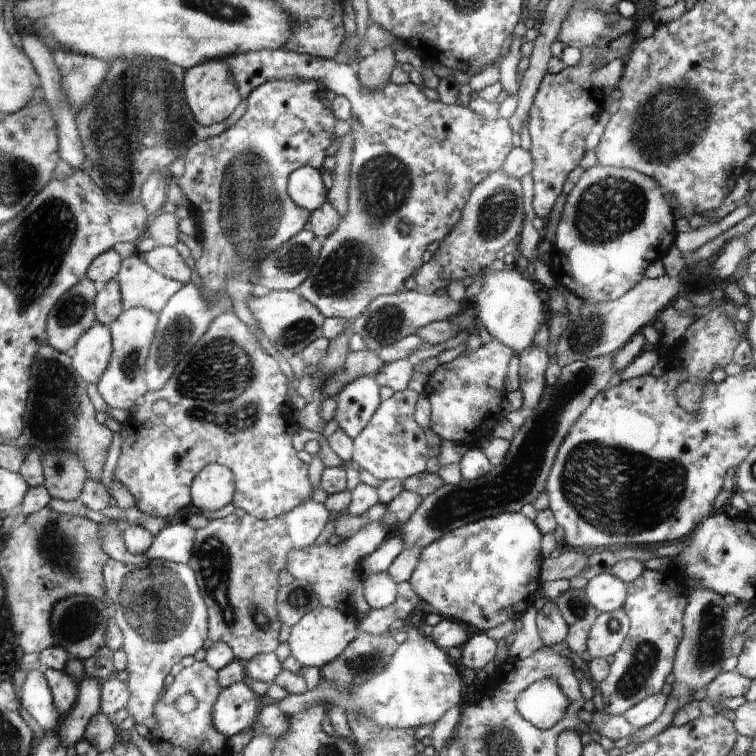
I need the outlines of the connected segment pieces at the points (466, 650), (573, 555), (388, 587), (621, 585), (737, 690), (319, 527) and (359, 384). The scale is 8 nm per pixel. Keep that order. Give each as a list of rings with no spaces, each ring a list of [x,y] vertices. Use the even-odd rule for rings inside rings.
[[[478,632],[470,636],[461,648],[460,666],[466,670],[475,671],[476,668],[484,668],[496,654],[496,642],[488,638],[485,632]]]
[[[563,548],[560,556],[555,560],[545,558],[540,570],[540,581],[554,581],[559,579],[571,580],[579,576],[586,565],[588,555],[581,551]]]
[[[386,572],[369,573],[362,579],[363,596],[372,609],[388,607],[397,596],[397,584]]]
[[[605,570],[587,580],[583,592],[597,612],[610,613],[623,607],[627,599],[627,584]]]
[[[735,670],[732,672],[719,673],[708,684],[706,701],[714,706],[717,702],[721,706],[721,700],[734,696],[745,696],[751,687],[751,680],[746,675],[739,674]]]
[[[313,500],[303,502],[283,515],[287,522],[287,533],[291,536],[294,548],[304,548],[314,544],[330,518],[330,512],[324,503]]]
[[[368,376],[350,382],[336,394],[337,407],[333,418],[338,428],[352,440],[368,425],[378,409],[381,402],[379,388],[376,380]]]

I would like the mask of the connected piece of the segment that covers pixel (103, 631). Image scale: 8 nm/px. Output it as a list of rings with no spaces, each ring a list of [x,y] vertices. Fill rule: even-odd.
[[[76,596],[56,606],[56,614],[52,616],[52,630],[56,630],[56,642],[68,648],[72,658],[82,658],[85,662],[92,656],[96,656],[98,650],[108,644],[108,622],[110,618],[108,618],[108,606],[105,600]]]

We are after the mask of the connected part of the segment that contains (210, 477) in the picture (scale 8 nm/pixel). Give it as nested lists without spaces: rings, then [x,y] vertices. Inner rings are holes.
[[[210,463],[192,481],[192,504],[197,512],[216,511],[235,498],[235,474],[227,466]]]

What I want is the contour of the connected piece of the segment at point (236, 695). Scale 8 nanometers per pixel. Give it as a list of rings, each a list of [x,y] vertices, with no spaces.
[[[236,682],[223,688],[212,706],[212,726],[231,738],[243,730],[252,729],[264,700],[252,691],[250,683]]]

